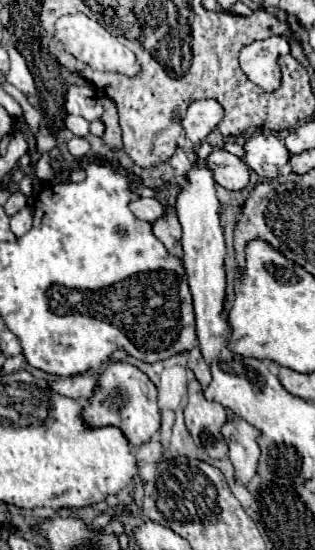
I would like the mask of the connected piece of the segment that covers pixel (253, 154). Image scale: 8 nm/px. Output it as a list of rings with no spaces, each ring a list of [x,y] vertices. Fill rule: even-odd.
[[[255,134],[245,142],[245,162],[261,178],[275,178],[277,172],[289,162],[291,154],[285,144],[275,136]]]

